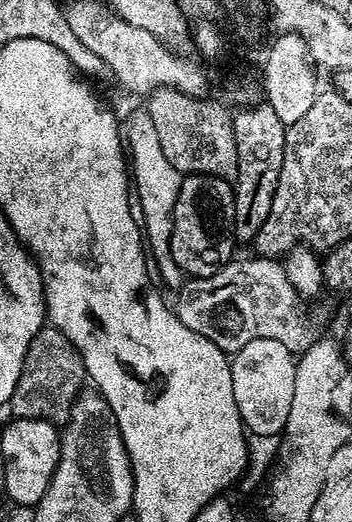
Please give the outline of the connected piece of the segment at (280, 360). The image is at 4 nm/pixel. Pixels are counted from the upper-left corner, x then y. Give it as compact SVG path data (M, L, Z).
M253 339L230 360L232 390L242 426L252 435L275 435L288 426L296 360L277 339Z

